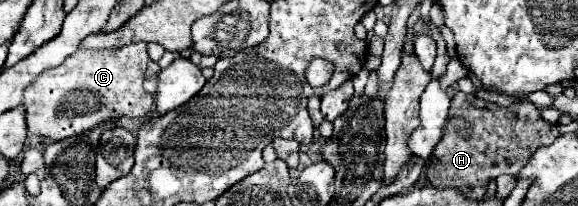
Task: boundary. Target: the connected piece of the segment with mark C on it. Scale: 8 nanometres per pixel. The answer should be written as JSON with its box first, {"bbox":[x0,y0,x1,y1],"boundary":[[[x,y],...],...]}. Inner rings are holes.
{"bbox":[23,42,155,140],"boundary":[[[143,42],[105,50],[79,48],[61,66],[37,76],[37,80],[25,90],[23,104],[27,108],[29,132],[63,140],[121,116],[149,120],[155,98],[143,90],[147,60],[147,46]]]}

